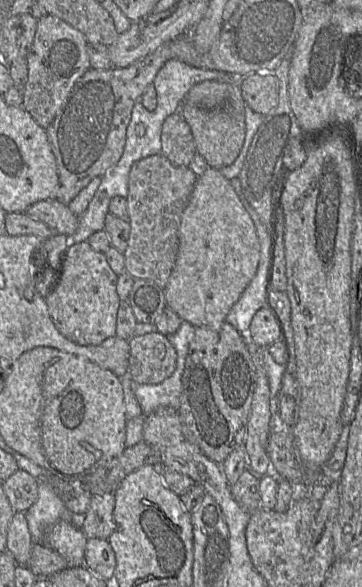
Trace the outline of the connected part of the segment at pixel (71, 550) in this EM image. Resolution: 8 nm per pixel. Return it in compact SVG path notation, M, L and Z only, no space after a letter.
M61 520L46 531L43 544L58 552L68 567L80 567L84 565L87 541L82 529Z

